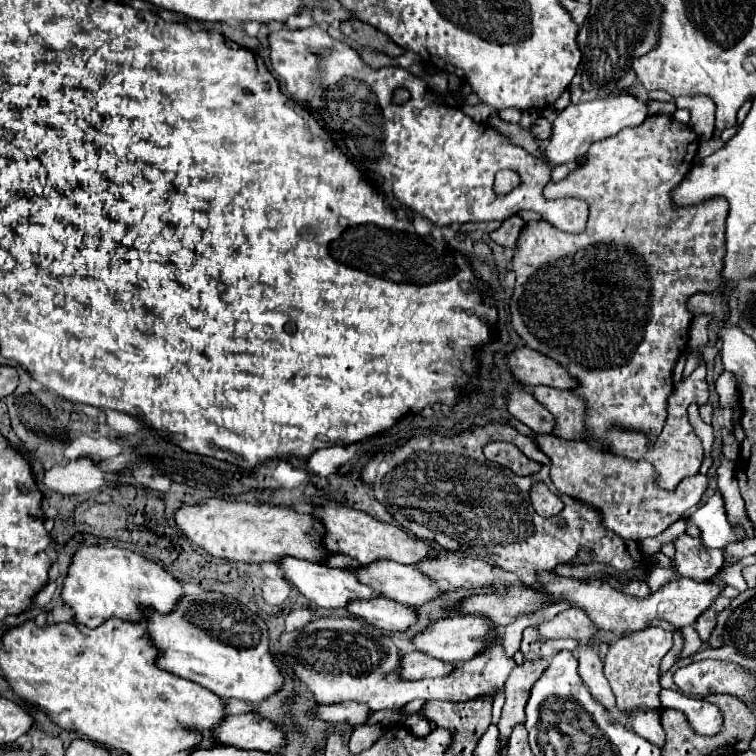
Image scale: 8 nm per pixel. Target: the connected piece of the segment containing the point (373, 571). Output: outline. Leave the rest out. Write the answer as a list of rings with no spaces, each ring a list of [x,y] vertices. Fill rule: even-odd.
[[[376,559],[368,565],[350,567],[346,571],[354,573],[358,581],[368,585],[372,591],[404,605],[420,607],[442,591],[412,565],[402,565],[392,559]]]

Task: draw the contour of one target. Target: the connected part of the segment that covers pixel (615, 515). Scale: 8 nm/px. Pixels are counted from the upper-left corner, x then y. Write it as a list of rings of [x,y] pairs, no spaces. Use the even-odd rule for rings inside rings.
[[[536,433],[534,443],[552,461],[550,477],[556,489],[600,511],[602,527],[608,527],[622,539],[640,541],[644,537],[654,537],[662,533],[668,525],[678,521],[686,509],[700,501],[708,485],[706,475],[698,473],[682,479],[676,489],[666,491],[658,485],[656,469],[648,461],[634,463],[612,453],[596,453],[584,441],[568,441],[552,433]]]

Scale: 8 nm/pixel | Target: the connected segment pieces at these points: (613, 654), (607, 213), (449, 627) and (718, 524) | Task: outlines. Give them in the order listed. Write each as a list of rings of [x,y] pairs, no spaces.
[[[646,627],[642,631],[634,631],[626,637],[620,637],[610,645],[610,651],[604,659],[604,675],[614,689],[618,711],[628,711],[634,707],[640,709],[658,709],[660,707],[660,663],[662,657],[672,647],[672,633],[662,627]]]
[[[650,115],[642,125],[624,129],[618,135],[604,139],[600,143],[594,143],[588,149],[588,163],[580,165],[576,171],[572,171],[566,179],[560,183],[548,183],[543,190],[544,196],[552,199],[562,197],[574,197],[584,199],[590,207],[588,225],[580,235],[568,235],[562,231],[556,231],[550,223],[542,221],[530,221],[524,225],[518,237],[518,245],[514,249],[510,271],[516,273],[516,287],[510,299],[510,313],[512,313],[512,327],[514,331],[524,339],[524,343],[538,353],[544,353],[546,357],[556,359],[564,369],[578,381],[578,387],[572,391],[586,403],[586,419],[584,429],[586,435],[602,435],[608,433],[612,427],[620,427],[622,431],[638,431],[648,435],[650,441],[654,441],[668,417],[668,397],[672,395],[674,381],[672,381],[672,367],[676,365],[678,357],[688,345],[688,327],[692,323],[692,315],[686,311],[686,299],[698,291],[714,291],[720,285],[720,267],[724,257],[724,221],[728,215],[728,203],[726,199],[710,199],[708,203],[692,205],[692,207],[674,207],[670,203],[670,189],[680,183],[686,175],[686,171],[692,167],[692,161],[698,151],[698,135],[688,127],[676,121],[672,115]]]
[[[478,615],[446,617],[446,619],[432,621],[424,631],[416,633],[412,637],[412,645],[416,651],[422,651],[426,655],[432,655],[432,657],[448,661],[448,663],[456,663],[456,661],[464,661],[464,659],[470,659],[472,655],[476,655],[476,651],[480,651],[480,635],[488,635],[488,631],[492,631],[492,629],[496,629],[496,627],[492,623],[488,623],[488,619],[478,617]]]
[[[712,495],[706,505],[702,505],[694,515],[694,525],[702,531],[700,539],[706,547],[720,547],[724,549],[728,543],[738,541],[734,531],[730,529],[730,523],[726,519],[724,501],[720,495]]]

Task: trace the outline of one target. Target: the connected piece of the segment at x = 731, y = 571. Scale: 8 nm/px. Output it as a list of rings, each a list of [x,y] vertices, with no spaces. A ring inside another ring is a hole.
[[[738,561],[736,565],[718,571],[708,583],[716,583],[716,585],[732,585],[732,587],[736,587],[738,591],[744,591],[744,589],[748,587],[746,581],[744,581],[744,577],[742,577],[742,569],[744,569],[744,567],[746,567],[746,565],[744,565],[742,561]]]

